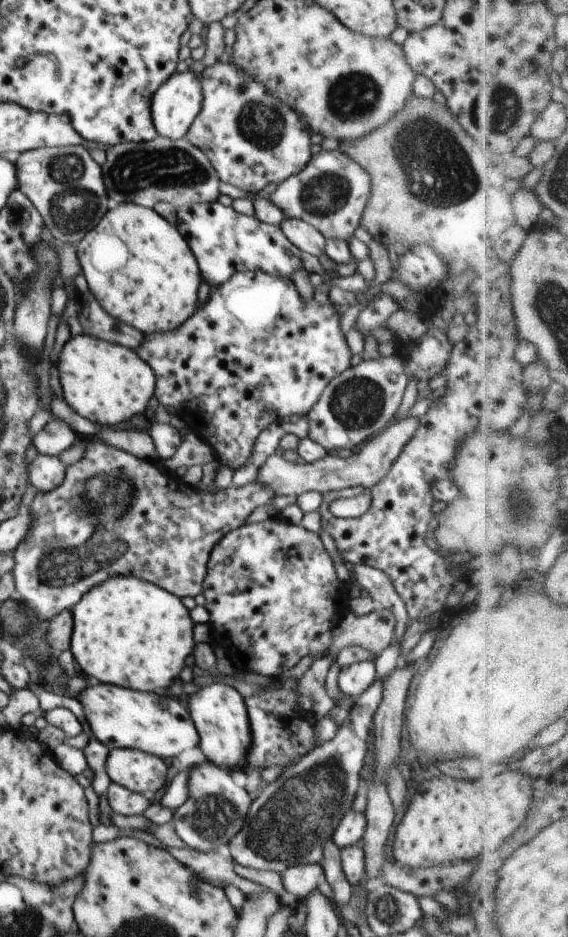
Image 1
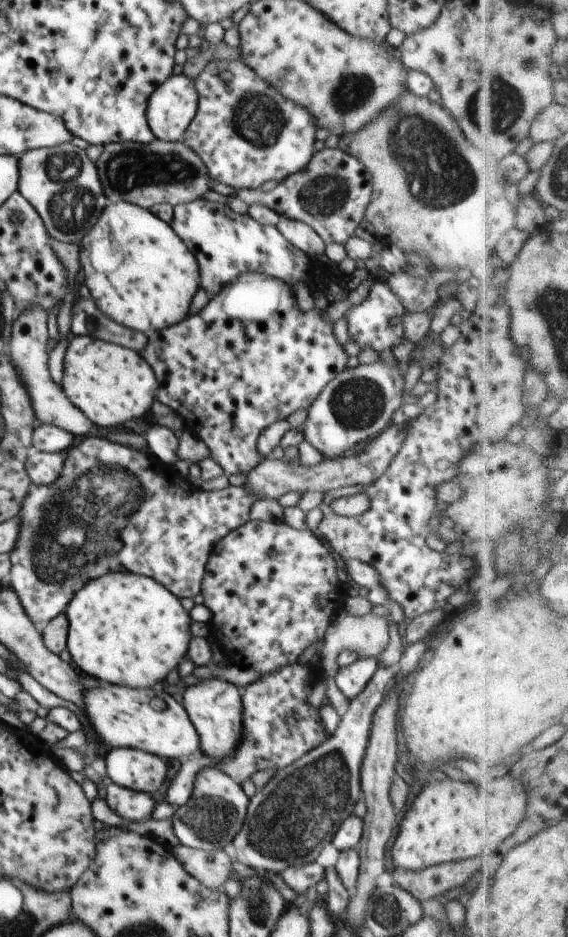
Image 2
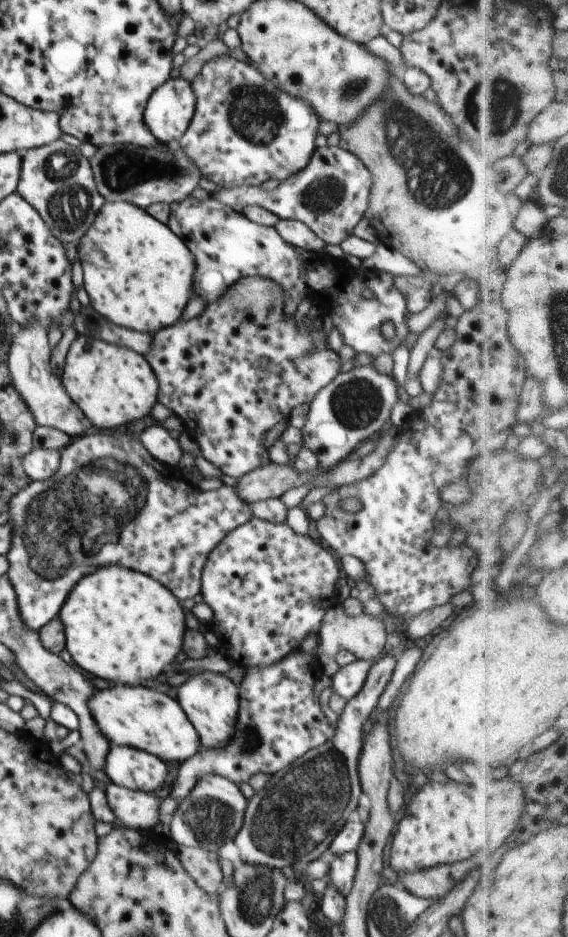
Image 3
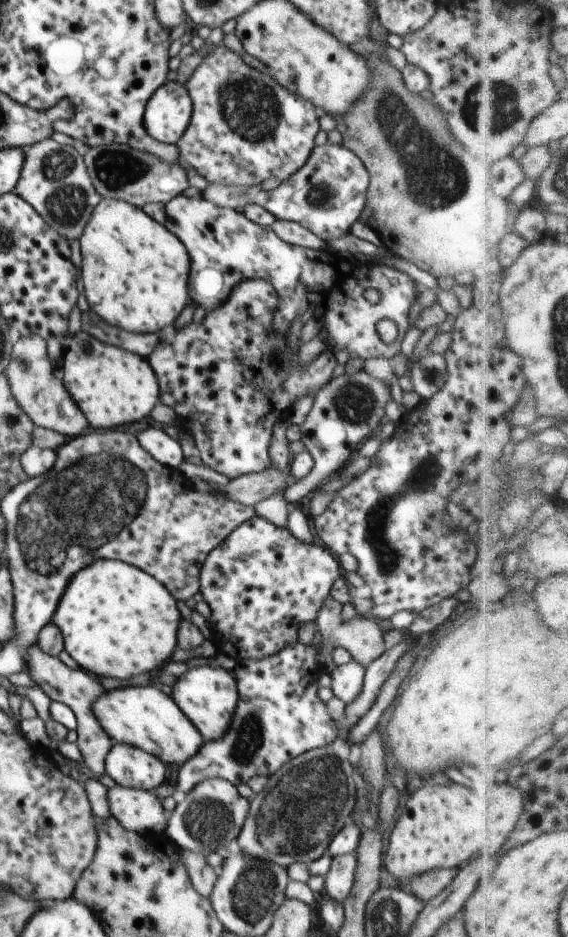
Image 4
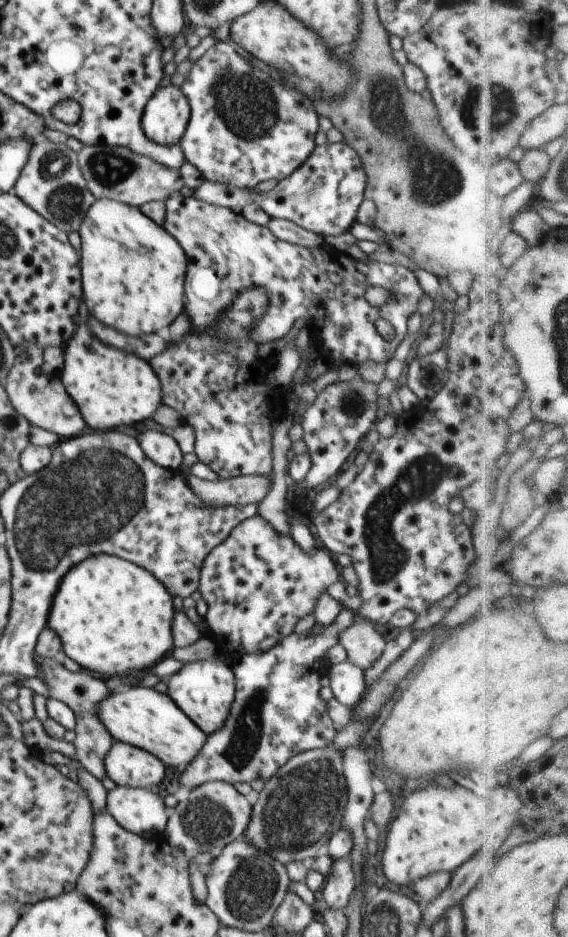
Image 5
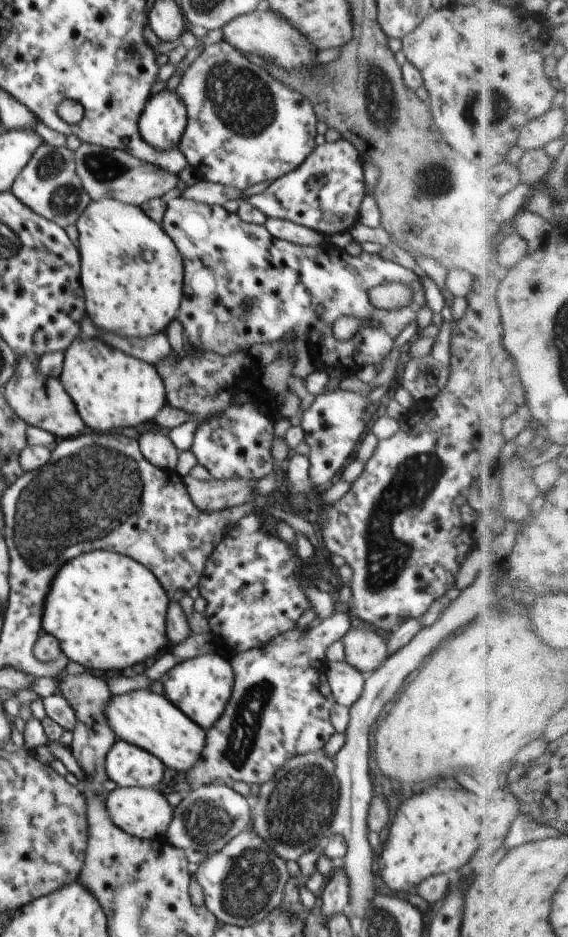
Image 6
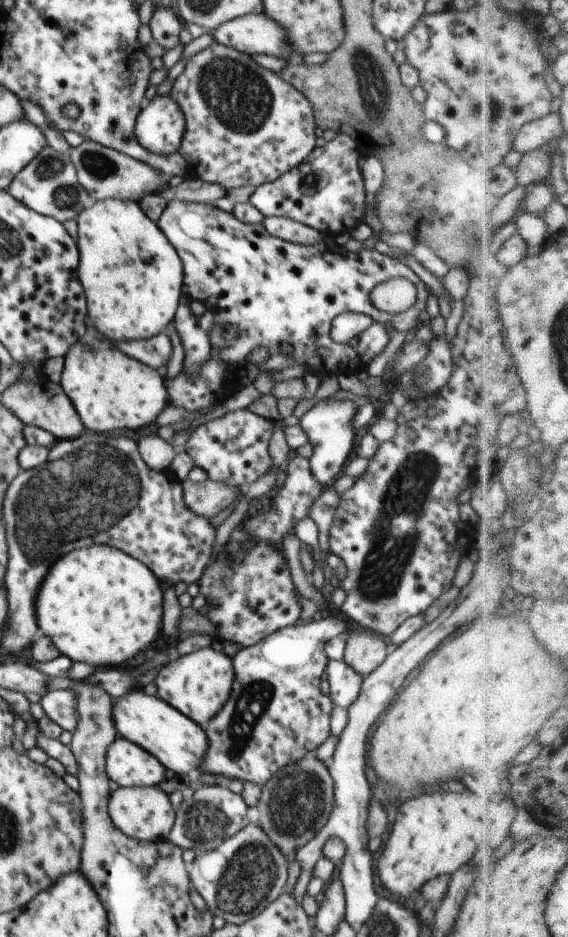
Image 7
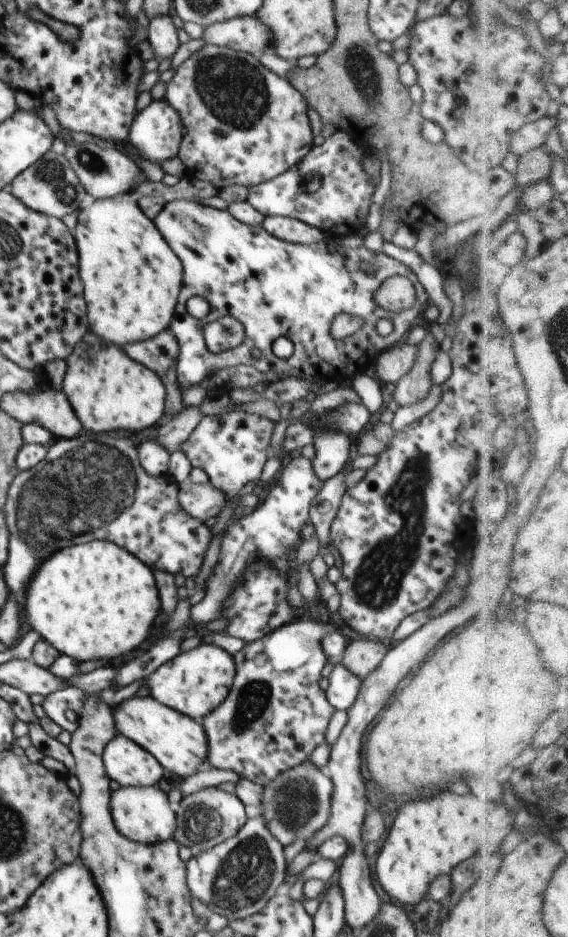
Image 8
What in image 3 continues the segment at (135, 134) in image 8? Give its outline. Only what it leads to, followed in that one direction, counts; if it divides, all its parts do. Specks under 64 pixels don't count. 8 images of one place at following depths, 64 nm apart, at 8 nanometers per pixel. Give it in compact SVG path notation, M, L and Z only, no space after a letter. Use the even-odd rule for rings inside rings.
M181 76L170 78L148 100L145 124L162 144L176 145L192 121L195 103L191 84Z

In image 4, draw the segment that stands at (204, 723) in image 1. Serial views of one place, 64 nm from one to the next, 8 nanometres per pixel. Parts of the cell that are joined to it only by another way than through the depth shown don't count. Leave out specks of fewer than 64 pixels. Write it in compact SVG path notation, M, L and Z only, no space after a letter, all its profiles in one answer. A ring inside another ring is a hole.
M198 666L189 668L188 672L178 677L172 686L171 697L190 722L200 731L204 742L214 742L222 738L226 732L238 704L237 682L232 671L214 668L214 666Z

